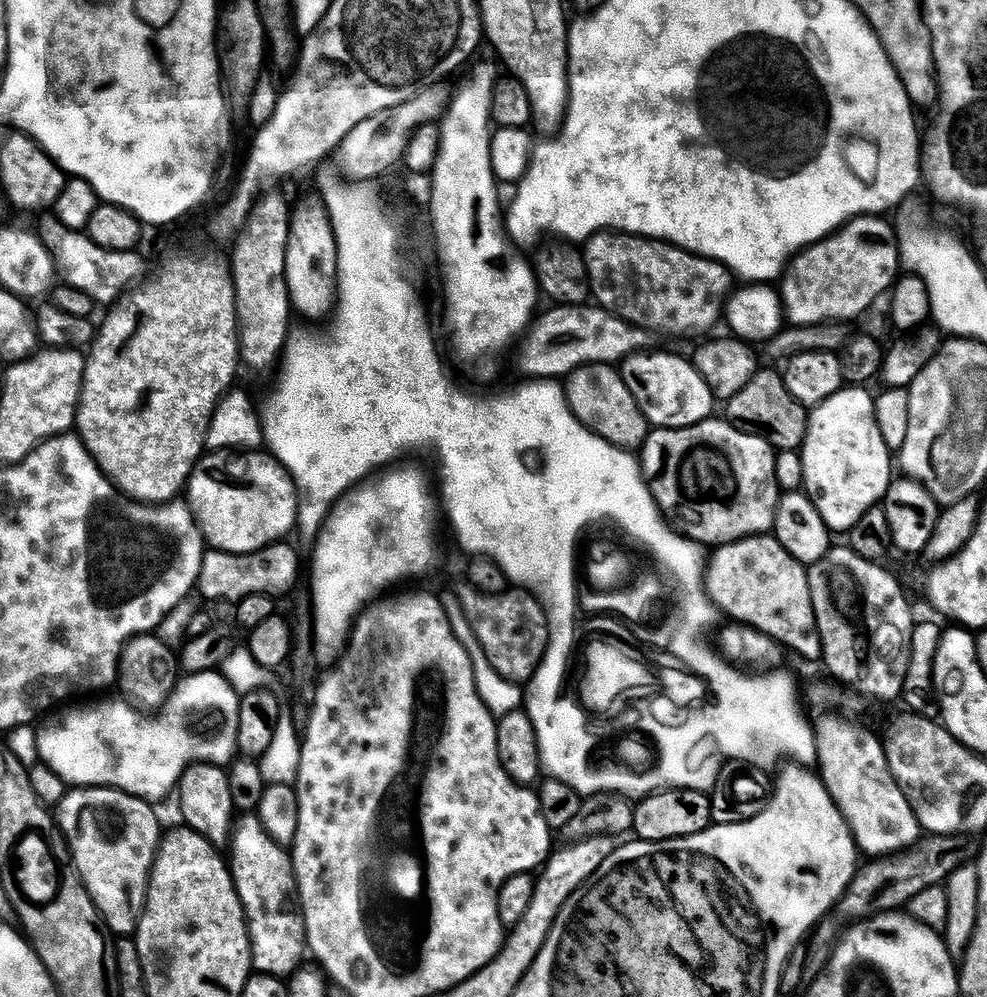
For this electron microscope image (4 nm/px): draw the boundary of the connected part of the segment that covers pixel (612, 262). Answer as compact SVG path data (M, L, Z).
M595 232L583 245L582 253L591 299L610 315L651 334L665 332L668 336L688 336L691 332L710 331L719 320L721 323L726 312L726 301L734 288L733 273L729 272L725 264L707 260L704 256L695 256L693 252L664 240L634 236L630 232Z

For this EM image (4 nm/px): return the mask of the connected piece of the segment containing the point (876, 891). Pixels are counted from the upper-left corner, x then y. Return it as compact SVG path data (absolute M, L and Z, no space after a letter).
M935 834L927 835L920 841L917 841L912 847L891 853L884 857L877 857L865 869L859 869L851 885L844 893L843 899L838 905L839 912L841 911L846 916L860 916L856 918L864 918L868 912L872 912L877 907L880 912L896 910L905 907L909 901L914 898L921 890L926 890L926 887L938 884L944 884L947 878L954 870L960 868L963 864L963 857L960 857L960 842L957 835L938 836Z

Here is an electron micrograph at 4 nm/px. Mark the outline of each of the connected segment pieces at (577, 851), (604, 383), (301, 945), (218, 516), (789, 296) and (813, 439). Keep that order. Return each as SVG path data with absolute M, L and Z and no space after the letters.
M601 835L597 840L584 838L586 840L582 841L581 844L574 845L573 848L566 848L562 852L556 850L549 855L536 881L534 899L530 901L530 907L526 909L526 914L522 918L522 921L527 921L529 931L534 935L536 941L543 944L546 942L546 938L550 934L562 906L566 906L566 902L570 897L587 880L593 879L597 875L595 872L599 868L603 869L607 865L610 854L616 851L618 847L617 841L607 835Z
M590 363L574 369L567 375L563 390L578 422L582 422L582 426L589 428L598 438L610 442L616 448L643 449L650 431L648 419L646 414L642 414L642 406L634 394L630 394L630 386L626 386L619 371L611 363Z
M244 814L239 817L238 827L230 841L231 852L232 880L244 904L252 942L252 967L266 976L291 977L305 963L306 933L303 915L294 903L298 889L289 849L266 834L259 815Z
M212 450L200 457L196 462L196 467L192 469L192 474L188 478L186 485L187 503L192 505L192 513L196 516L196 524L200 527L200 532L203 534L205 541L215 551L218 552L233 552L238 555L246 555L256 552L260 548L265 548L270 544L274 544L285 539L284 536L288 531L295 529L298 524L298 497L296 495L296 482L292 479L292 475L281 466L280 461L272 455L268 450Z
M879 215L857 216L791 261L790 270L782 276L782 303L789 325L845 322L862 315L893 287L902 268L900 246L897 229L884 220Z
M845 386L841 388L838 394L826 398L826 402L822 402L816 408L811 409L808 418L808 429L806 430L806 438L804 439L804 446L802 449L804 458L803 491L814 502L818 514L822 514L826 526L833 533L851 533L853 526L858 522L858 518L862 518L862 514L866 514L871 508L877 507L877 505L883 501L884 495L888 493L888 488L892 485L894 479L894 473L892 473L892 464L894 468L894 456L893 453L889 452L886 442L882 442L882 430L878 430L878 422L876 421L876 402L873 393L870 394L867 391L869 391L869 389L864 386Z

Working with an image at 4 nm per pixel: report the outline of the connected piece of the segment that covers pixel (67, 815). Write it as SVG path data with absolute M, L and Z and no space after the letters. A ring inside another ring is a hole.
M91 786L73 787L58 805L58 828L62 836L64 832L68 839L68 848L76 863L75 875L100 911L107 931L116 938L128 938L135 933L140 913L144 911L144 900L148 897L148 875L152 873L152 861L156 858L156 850L162 839L160 820L152 808L155 807L149 801L118 788Z

